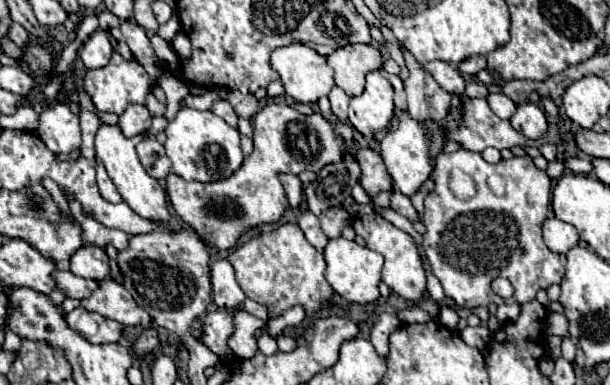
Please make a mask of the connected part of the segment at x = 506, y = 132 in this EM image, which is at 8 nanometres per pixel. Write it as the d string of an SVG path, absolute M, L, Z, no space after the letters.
M468 99L464 103L464 123L460 123L460 127L454 127L452 131L448 131L446 139L460 143L462 149L466 149L466 151L476 151L476 153L482 153L486 147L496 147L496 149L510 149L514 145L534 145L534 147L540 147L542 143L556 143L560 139L560 127L558 125L550 125L548 133L542 139L530 141L522 133L512 129L510 121L502 121L498 115L494 115L492 109L488 107L486 99Z

